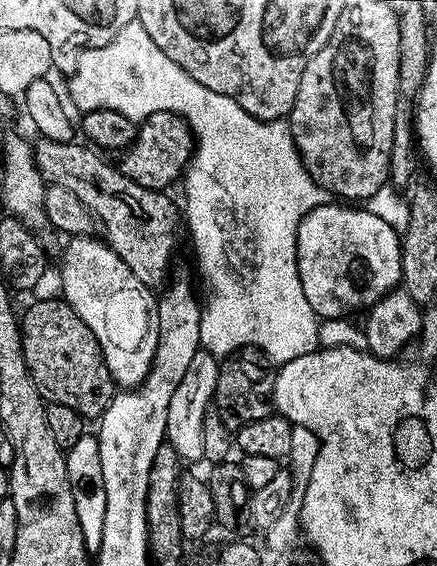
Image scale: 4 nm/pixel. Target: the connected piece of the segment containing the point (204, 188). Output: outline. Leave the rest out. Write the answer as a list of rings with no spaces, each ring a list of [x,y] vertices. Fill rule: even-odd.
[[[138,22],[124,26],[121,34],[117,34],[117,38],[113,38],[113,42],[100,48],[93,48],[90,52],[84,52],[79,57],[79,61],[75,63],[75,68],[70,72],[68,80],[71,81],[67,84],[68,93],[66,92],[66,95],[69,100],[69,95],[71,95],[72,101],[70,100],[70,103],[72,105],[75,103],[79,107],[80,113],[92,112],[93,110],[117,110],[117,114],[125,114],[125,118],[142,122],[158,112],[177,112],[187,121],[192,133],[197,137],[198,143],[193,149],[193,155],[185,169],[181,185],[183,184],[183,192],[187,195],[185,228],[186,231],[187,228],[191,231],[191,244],[195,247],[195,256],[199,259],[203,280],[207,283],[208,290],[211,291],[211,297],[207,302],[205,300],[205,307],[202,309],[200,318],[202,351],[210,352],[216,358],[226,358],[239,348],[257,348],[267,357],[268,361],[279,366],[293,362],[293,358],[301,358],[305,352],[316,351],[320,347],[318,328],[321,325],[321,320],[309,306],[309,298],[305,298],[305,290],[301,290],[301,278],[297,270],[297,230],[303,216],[309,214],[309,210],[313,210],[317,205],[324,203],[325,193],[321,185],[315,183],[305,170],[303,160],[291,137],[290,123],[286,119],[259,120],[253,114],[241,110],[241,106],[237,106],[237,102],[233,102],[233,98],[225,98],[225,94],[217,94],[217,90],[209,90],[205,86],[201,86],[201,82],[197,82],[197,78],[193,78],[185,70],[181,70],[181,66],[177,66],[177,62],[173,62],[173,58],[169,58],[169,54],[161,51],[161,46],[157,46],[157,42],[153,42],[153,38],[149,38],[149,34],[145,34],[145,26],[141,26]]]

